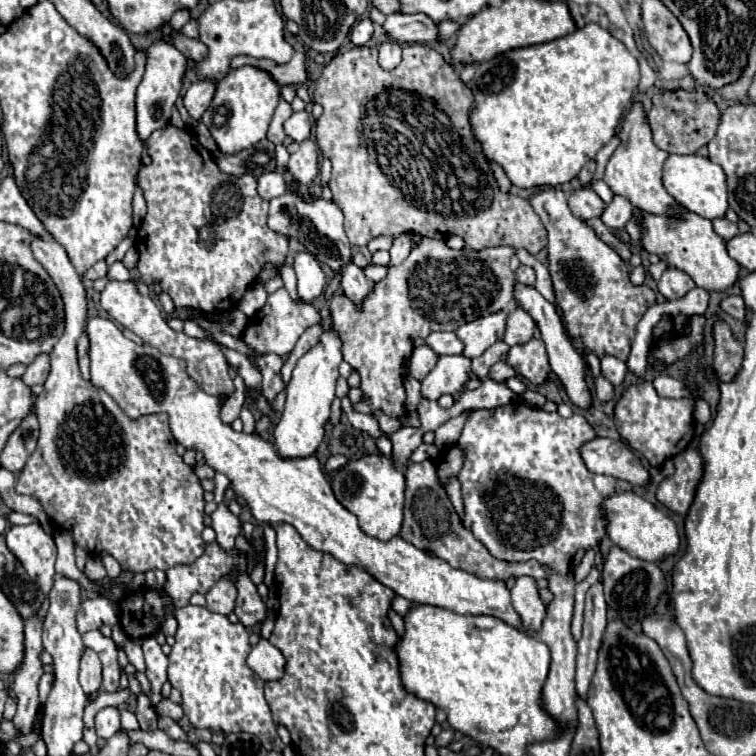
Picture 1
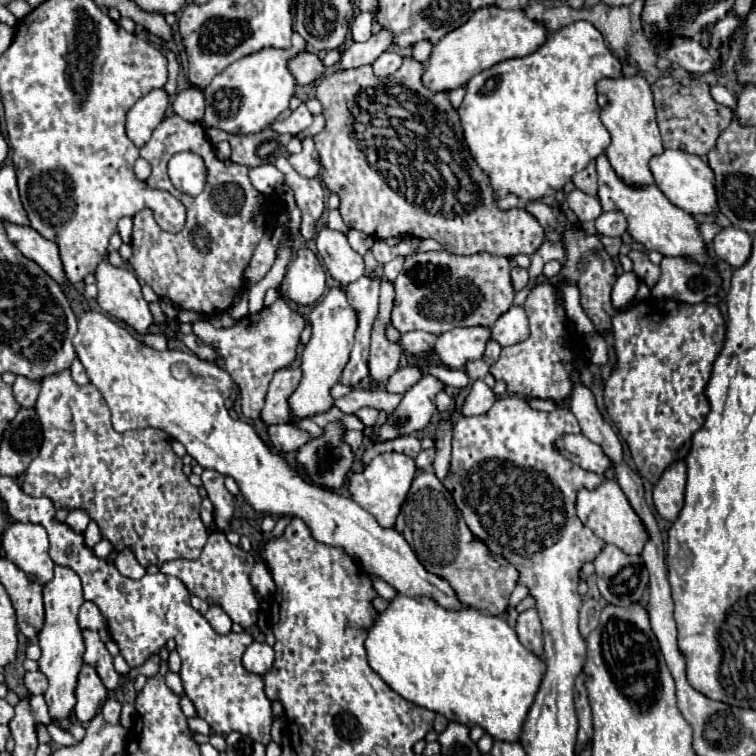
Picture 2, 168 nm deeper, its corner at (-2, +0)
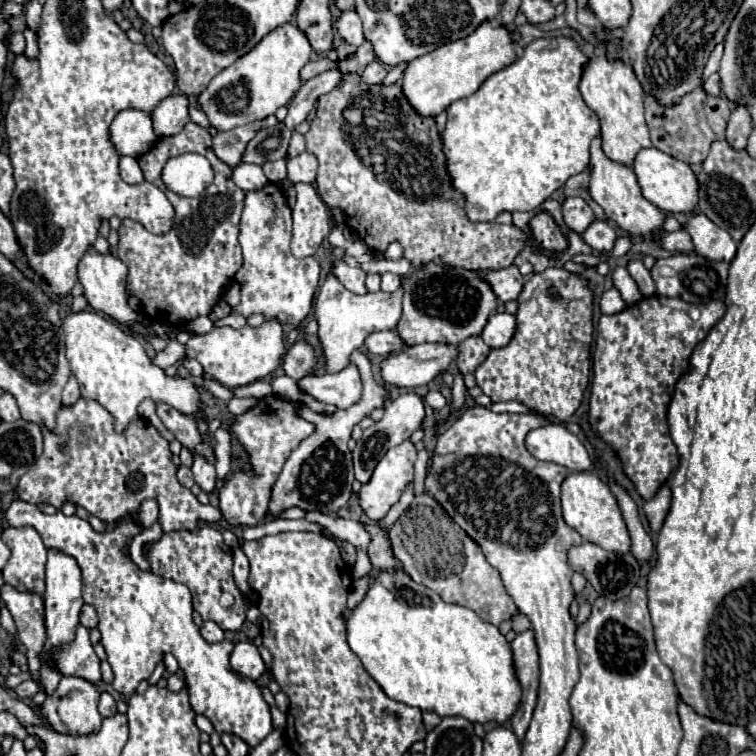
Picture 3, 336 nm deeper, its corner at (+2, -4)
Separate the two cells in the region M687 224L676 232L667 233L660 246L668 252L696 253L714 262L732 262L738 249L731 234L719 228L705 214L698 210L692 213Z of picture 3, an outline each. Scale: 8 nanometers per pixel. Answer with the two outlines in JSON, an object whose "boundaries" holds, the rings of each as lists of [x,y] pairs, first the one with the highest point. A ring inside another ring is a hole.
{"boundaries":[[[[698,210],[692,213],[688,221],[684,228],[691,235],[696,254],[714,262],[732,262],[737,254],[738,242],[727,230],[719,228]]],[[[682,227],[676,232],[667,233],[660,241],[660,246],[668,252],[695,253],[695,244],[686,228]]]]}

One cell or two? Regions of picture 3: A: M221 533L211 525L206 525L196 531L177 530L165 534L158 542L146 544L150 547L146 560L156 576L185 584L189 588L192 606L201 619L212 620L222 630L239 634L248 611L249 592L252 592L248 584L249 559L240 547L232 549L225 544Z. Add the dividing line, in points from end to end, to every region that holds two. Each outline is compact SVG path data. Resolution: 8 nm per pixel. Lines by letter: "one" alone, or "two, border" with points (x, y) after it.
A: two, border (232, 549), (233, 565), (231, 570), (234, 583), (247, 597)

